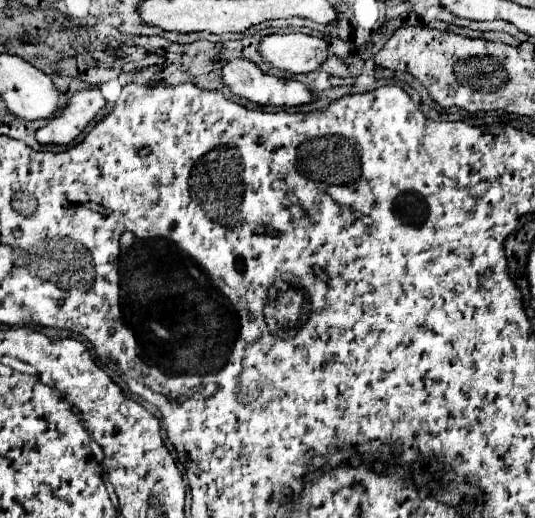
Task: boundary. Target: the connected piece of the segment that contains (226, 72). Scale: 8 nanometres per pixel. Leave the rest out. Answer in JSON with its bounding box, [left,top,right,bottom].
[222,58,314,106]

